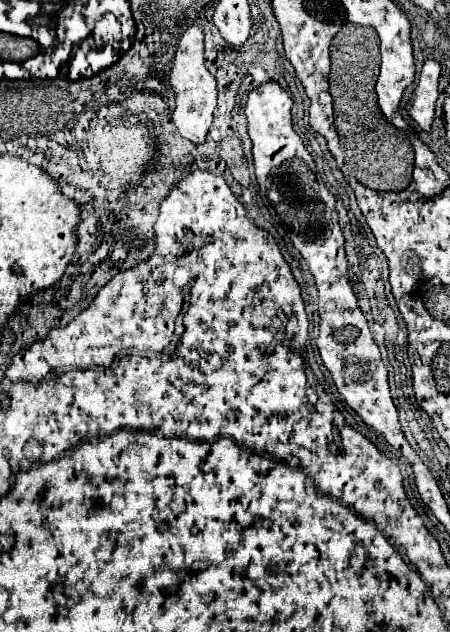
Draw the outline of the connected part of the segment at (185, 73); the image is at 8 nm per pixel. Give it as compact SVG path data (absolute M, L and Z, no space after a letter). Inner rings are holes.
M193 25L181 38L175 54L175 62L171 68L169 84L177 98L177 108L173 112L173 122L183 138L187 138L193 144L203 144L205 136L209 132L213 110L217 106L217 88L215 88L215 76L207 70L204 64L204 31L202 25Z

